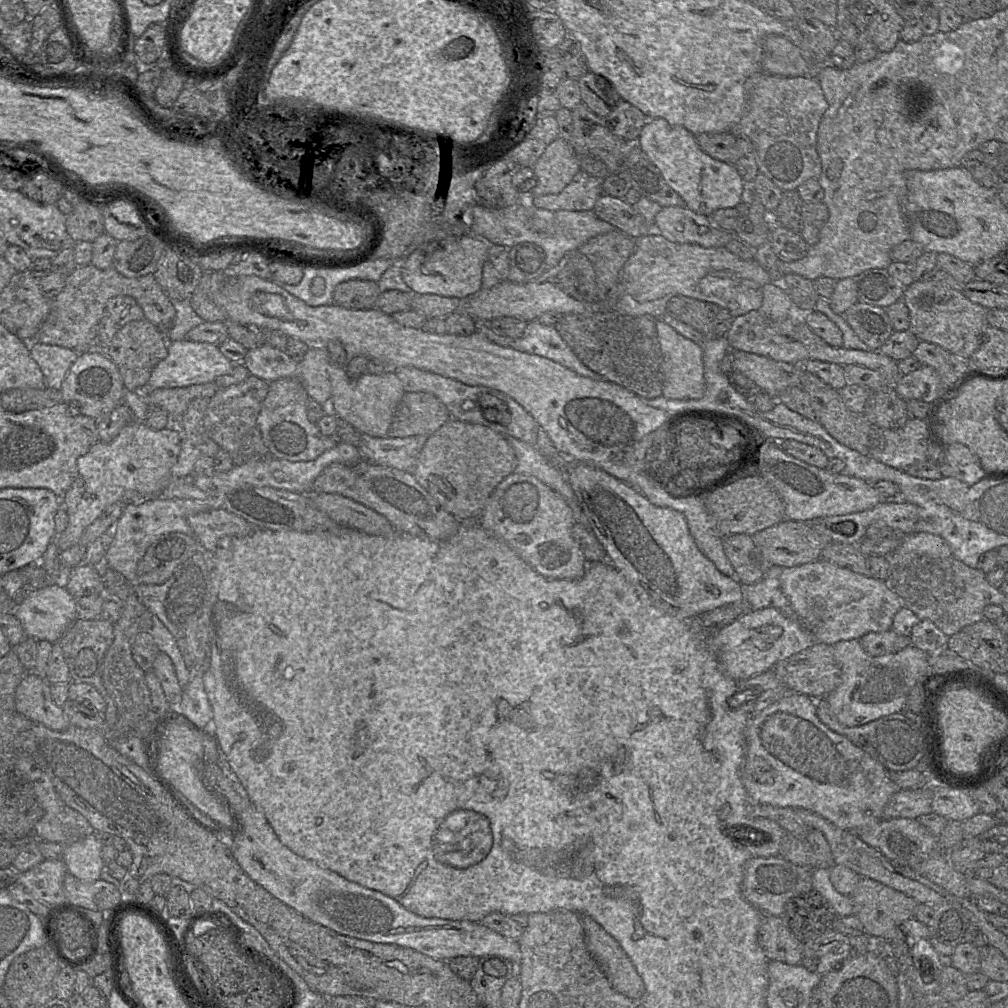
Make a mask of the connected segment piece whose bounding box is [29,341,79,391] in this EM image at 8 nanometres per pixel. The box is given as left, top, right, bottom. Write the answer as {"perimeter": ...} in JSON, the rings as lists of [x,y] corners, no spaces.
{"perimeter":[[[37,341],[29,343],[29,351],[43,374],[45,386],[56,391],[60,390],[71,365],[79,356],[69,348]]]}

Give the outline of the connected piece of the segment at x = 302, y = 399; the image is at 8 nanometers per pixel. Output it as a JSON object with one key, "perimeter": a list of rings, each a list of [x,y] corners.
{"perimeter":[[[297,377],[269,382],[268,394],[257,417],[257,425],[272,457],[291,462],[307,462],[315,460],[338,444],[336,437],[322,435],[316,424],[309,421],[308,401],[309,396]]]}

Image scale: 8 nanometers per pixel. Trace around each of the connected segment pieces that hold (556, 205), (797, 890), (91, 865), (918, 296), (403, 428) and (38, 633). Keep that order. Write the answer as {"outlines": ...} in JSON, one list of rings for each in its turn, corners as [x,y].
{"outlines":[[[[579,170],[572,181],[558,194],[532,195],[529,203],[535,208],[550,211],[593,210],[602,192],[602,180]]],[[[780,856],[752,857],[744,867],[743,897],[762,915],[782,916],[785,905],[791,898],[813,890],[812,871],[813,869],[795,865]]],[[[97,832],[74,843],[64,845],[62,861],[67,872],[82,882],[100,879],[105,868],[102,860],[103,843]]],[[[929,279],[914,281],[904,289],[903,301],[910,314],[910,331],[920,340],[937,344],[961,359],[969,360],[989,326],[987,308],[969,300],[961,291]]],[[[405,392],[399,402],[387,437],[430,436],[451,419],[445,405],[427,392]]],[[[57,584],[46,585],[31,591],[12,613],[19,619],[26,637],[55,643],[76,619],[75,601],[76,598],[65,587]]]]}

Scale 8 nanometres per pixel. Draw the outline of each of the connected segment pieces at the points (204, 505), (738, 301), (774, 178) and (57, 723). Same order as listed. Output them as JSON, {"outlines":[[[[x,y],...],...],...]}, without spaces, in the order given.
{"outlines":[[[[161,498],[126,503],[121,516],[113,526],[113,536],[105,551],[104,564],[121,573],[128,582],[136,583],[138,562],[152,542],[159,536],[170,532],[181,532],[194,537],[194,532],[188,523],[188,518],[214,508],[222,508],[221,499]]],[[[655,229],[635,239],[635,248],[625,263],[618,284],[611,290],[603,308],[626,316],[649,315],[660,318],[666,313],[668,301],[675,296],[685,296],[714,303],[727,309],[733,317],[758,310],[763,302],[763,287],[773,281],[755,259],[742,260],[725,247],[706,248],[698,244],[671,242]]],[[[760,72],[745,82],[747,107],[740,121],[731,130],[734,136],[747,138],[755,147],[759,173],[769,178],[783,192],[797,190],[808,179],[818,179],[821,160],[817,152],[817,132],[828,108],[823,90],[815,77],[783,77]]],[[[28,671],[15,692],[15,711],[54,731],[65,731],[71,723],[51,696],[50,683]]]]}

